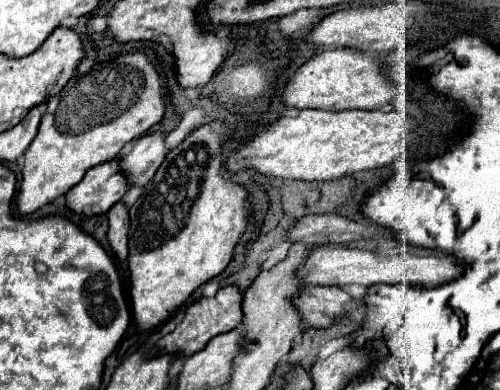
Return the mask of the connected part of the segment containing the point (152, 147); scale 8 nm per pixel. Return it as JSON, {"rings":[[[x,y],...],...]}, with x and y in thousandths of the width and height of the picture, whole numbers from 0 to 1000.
{"rings":[[[324,341],[288,346],[272,362],[264,387],[240,413],[240,438],[248,438],[248,454],[260,469],[260,479],[284,479],[308,454],[308,438],[324,423],[332,403],[328,356],[332,346]]]}

